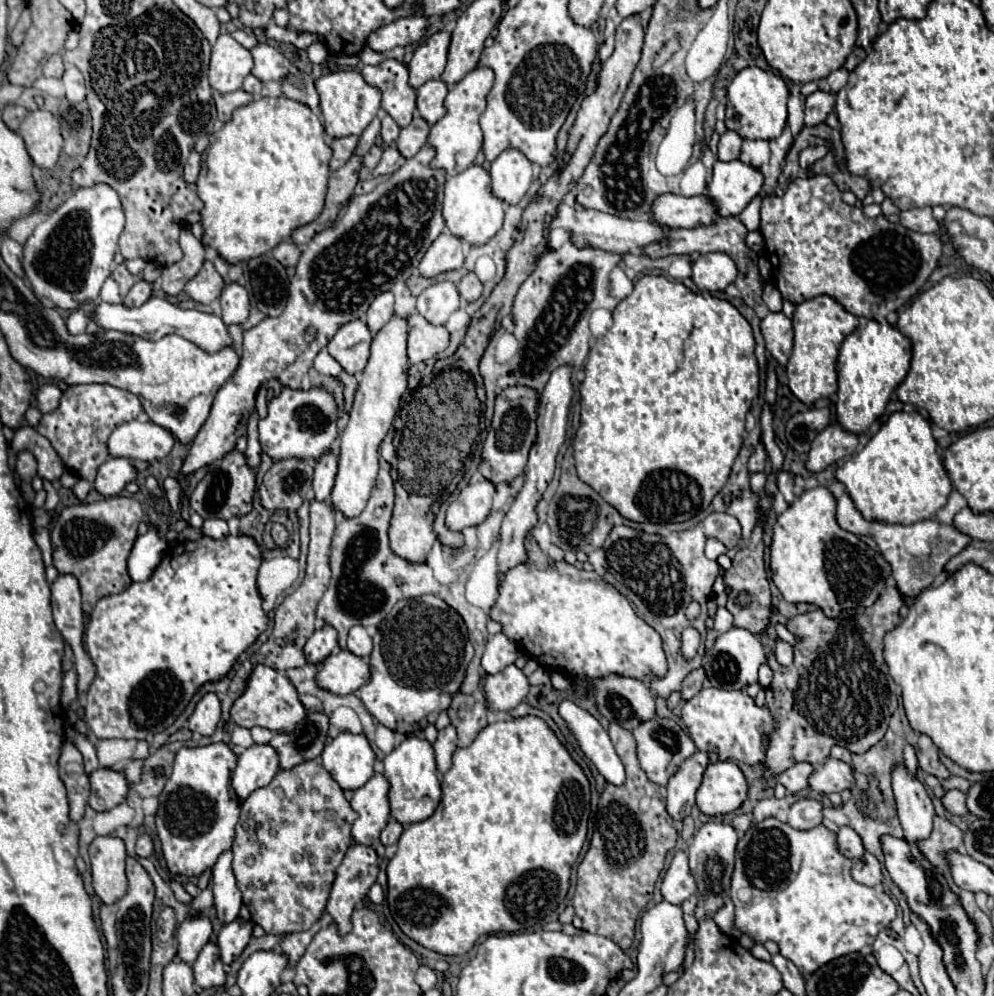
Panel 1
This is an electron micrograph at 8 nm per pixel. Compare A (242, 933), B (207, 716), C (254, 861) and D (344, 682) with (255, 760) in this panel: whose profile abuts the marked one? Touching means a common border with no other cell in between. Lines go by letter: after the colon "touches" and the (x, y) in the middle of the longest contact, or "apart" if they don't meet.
A: apart
B: apart
C: touches (260, 787)
D: apart

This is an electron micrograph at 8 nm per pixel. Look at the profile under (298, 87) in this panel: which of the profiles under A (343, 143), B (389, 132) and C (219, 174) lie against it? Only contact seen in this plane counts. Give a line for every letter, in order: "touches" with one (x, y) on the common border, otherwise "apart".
A: apart
B: apart
C: touches (303, 104)

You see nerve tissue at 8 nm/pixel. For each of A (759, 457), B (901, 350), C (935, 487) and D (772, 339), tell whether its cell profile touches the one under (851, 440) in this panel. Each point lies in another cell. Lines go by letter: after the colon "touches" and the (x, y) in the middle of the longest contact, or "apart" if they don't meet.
A: apart
B: touches (846, 429)
C: touches (850, 455)
D: apart

